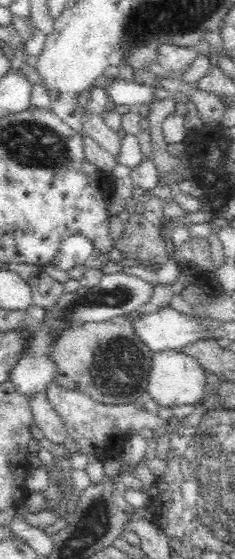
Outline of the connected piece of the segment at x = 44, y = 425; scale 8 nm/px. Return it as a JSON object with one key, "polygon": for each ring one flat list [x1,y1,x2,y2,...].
{"polygon":[[45,392,37,393,28,401,33,422,41,429,43,436,55,444,63,446,68,439,67,429,64,427,61,417,55,412,53,405,47,399]]}

